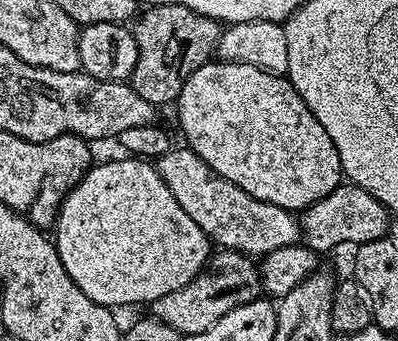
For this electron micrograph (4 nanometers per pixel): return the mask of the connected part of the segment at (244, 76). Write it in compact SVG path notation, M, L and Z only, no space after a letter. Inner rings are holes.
M212 61L201 65L201 69L194 71L189 77L189 81L185 81L177 100L178 107L179 127L183 130L184 137L187 138L184 139L186 146L190 147L193 153L197 153L197 157L201 157L201 161L205 161L205 165L209 165L209 169L213 169L213 173L225 177L225 181L233 181L233 185L237 185L237 189L245 189L245 193L249 193L249 197L257 197L257 201L269 201L269 205L277 205L292 213L302 213L309 205L329 197L329 193L333 193L333 189L337 189L344 182L341 157L337 157L337 149L333 149L333 140L329 138L329 133L325 133L321 121L317 121L317 117L313 117L313 113L309 113L309 105L305 105L305 101L301 101L301 93L297 93L297 89L293 89L290 79L282 75L274 75L253 65Z

